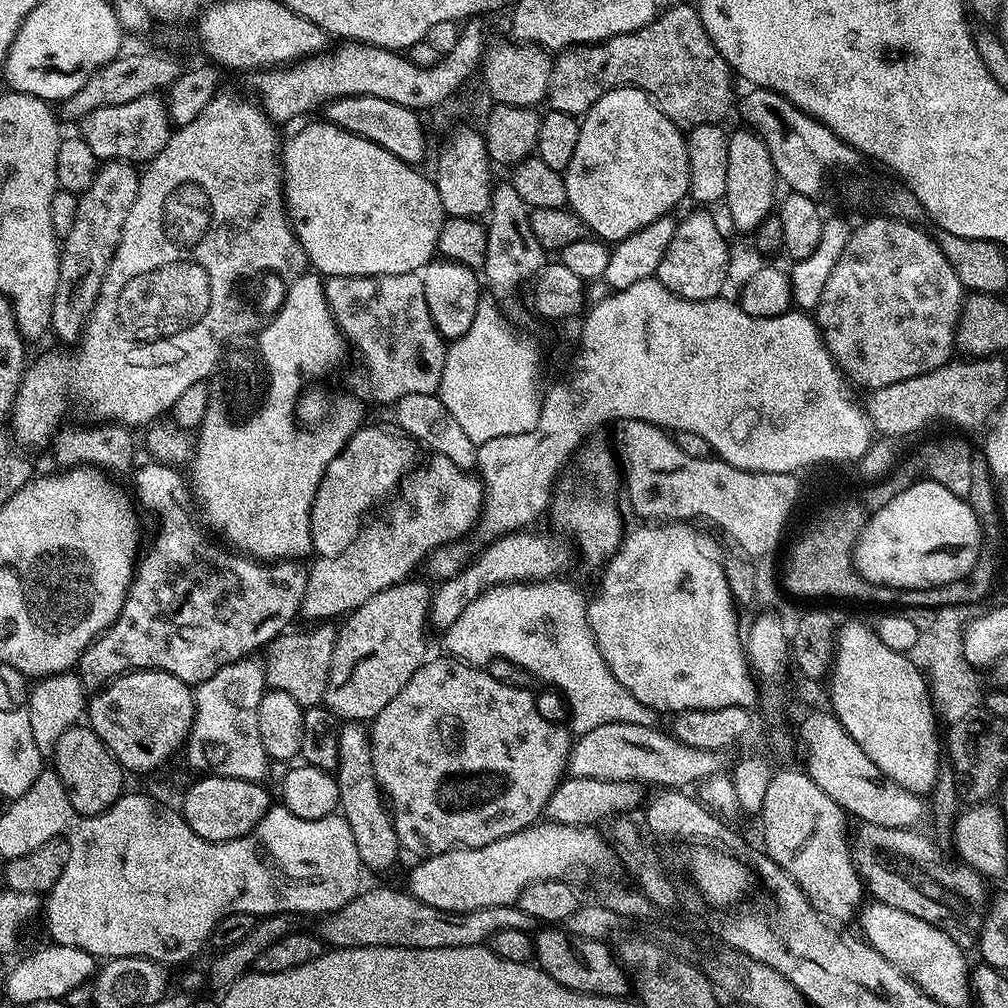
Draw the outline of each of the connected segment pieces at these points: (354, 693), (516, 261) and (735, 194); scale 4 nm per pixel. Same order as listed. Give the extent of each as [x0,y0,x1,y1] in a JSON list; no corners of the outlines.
[[323,578,433,722],[482,182,546,297],[723,126,777,233]]

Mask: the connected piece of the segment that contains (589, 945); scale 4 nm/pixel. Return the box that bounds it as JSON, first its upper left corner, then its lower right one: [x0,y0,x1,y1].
[534,926,630,997]

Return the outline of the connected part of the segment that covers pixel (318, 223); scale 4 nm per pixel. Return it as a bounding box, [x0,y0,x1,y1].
[280,122,446,277]

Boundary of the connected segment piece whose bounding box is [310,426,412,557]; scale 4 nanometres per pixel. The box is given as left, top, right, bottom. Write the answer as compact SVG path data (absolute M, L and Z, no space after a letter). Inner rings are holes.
M361 426L348 439L346 447L324 471L324 477L316 491L310 513L310 535L317 557L337 556L345 552L356 540L356 535L360 533L366 520L364 515L367 514L368 507L379 498L380 491L387 484L395 485L401 481L409 471L408 463L412 456L408 453L407 446L399 440L401 437L395 431L392 433L384 428L368 427Z

